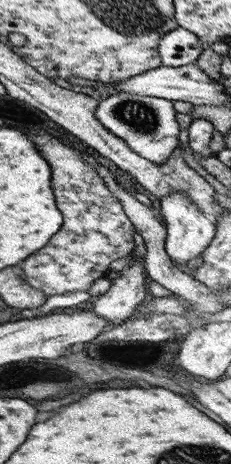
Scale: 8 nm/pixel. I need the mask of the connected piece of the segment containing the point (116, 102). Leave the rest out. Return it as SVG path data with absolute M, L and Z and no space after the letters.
M123 92L102 97L93 110L95 120L105 130L123 139L133 153L155 165L165 163L171 157L171 151L178 147L177 135L180 129L175 114L173 103L169 99Z

